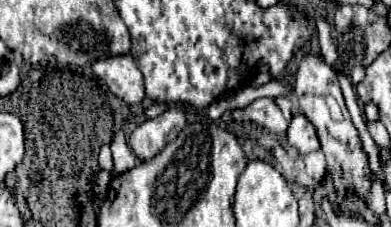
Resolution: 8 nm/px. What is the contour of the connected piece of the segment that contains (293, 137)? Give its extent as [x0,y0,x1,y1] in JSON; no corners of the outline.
[286,114,320,155]

